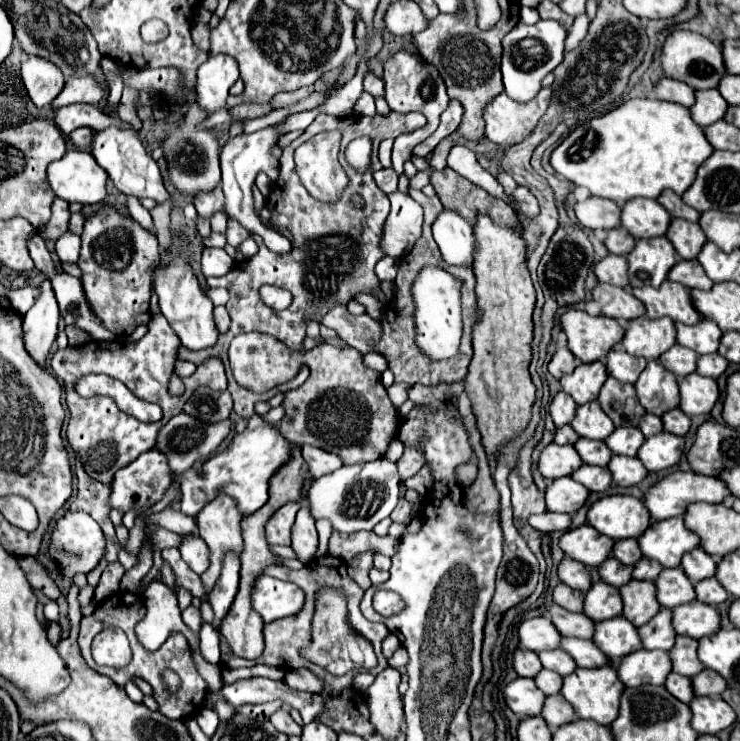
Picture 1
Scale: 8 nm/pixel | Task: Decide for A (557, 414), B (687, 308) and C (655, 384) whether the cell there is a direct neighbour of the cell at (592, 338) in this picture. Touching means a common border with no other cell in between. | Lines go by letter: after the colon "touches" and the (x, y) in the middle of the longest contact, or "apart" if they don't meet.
A: apart
B: apart
C: apart

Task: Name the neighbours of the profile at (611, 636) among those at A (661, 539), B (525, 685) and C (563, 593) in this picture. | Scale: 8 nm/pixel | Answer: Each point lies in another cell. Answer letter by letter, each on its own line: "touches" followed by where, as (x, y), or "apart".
A: apart
B: apart
C: apart

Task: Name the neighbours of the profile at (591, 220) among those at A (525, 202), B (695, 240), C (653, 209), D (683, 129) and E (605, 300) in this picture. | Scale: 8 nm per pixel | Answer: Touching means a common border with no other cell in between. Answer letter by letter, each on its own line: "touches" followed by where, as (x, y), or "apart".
A: apart
B: apart
C: touches (619, 214)
D: touches (606, 198)
E: apart

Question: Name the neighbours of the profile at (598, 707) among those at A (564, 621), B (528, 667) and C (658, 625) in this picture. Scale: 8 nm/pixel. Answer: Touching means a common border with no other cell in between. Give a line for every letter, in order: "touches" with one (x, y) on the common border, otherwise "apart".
A: apart
B: apart
C: apart

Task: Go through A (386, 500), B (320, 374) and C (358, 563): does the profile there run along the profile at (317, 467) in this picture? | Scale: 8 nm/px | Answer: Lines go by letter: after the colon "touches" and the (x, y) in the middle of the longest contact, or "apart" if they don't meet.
A: touches (327, 473)
B: touches (326, 451)
C: apart

